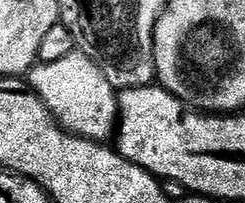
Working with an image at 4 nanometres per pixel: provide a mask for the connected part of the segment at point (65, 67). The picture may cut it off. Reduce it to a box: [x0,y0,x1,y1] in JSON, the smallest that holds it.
[28,51,118,142]

